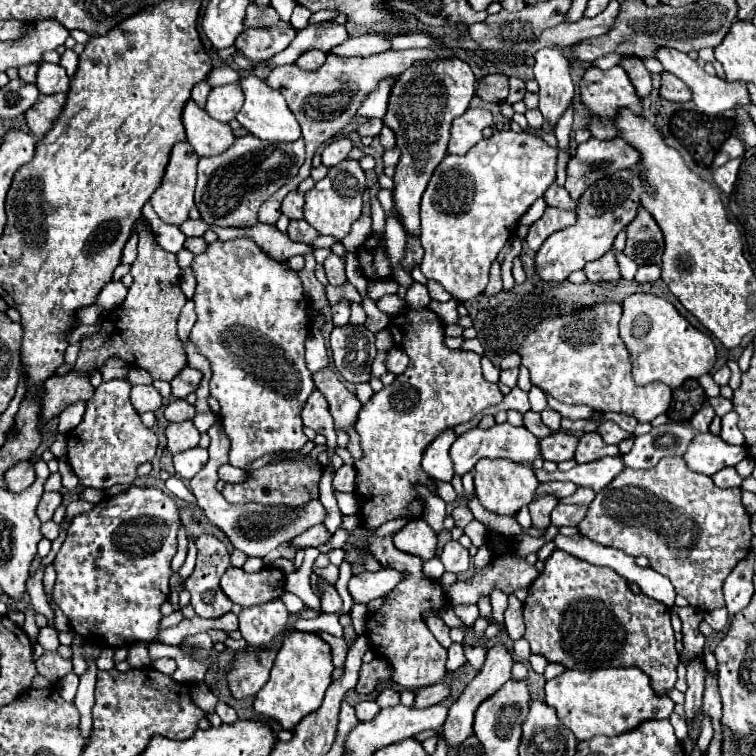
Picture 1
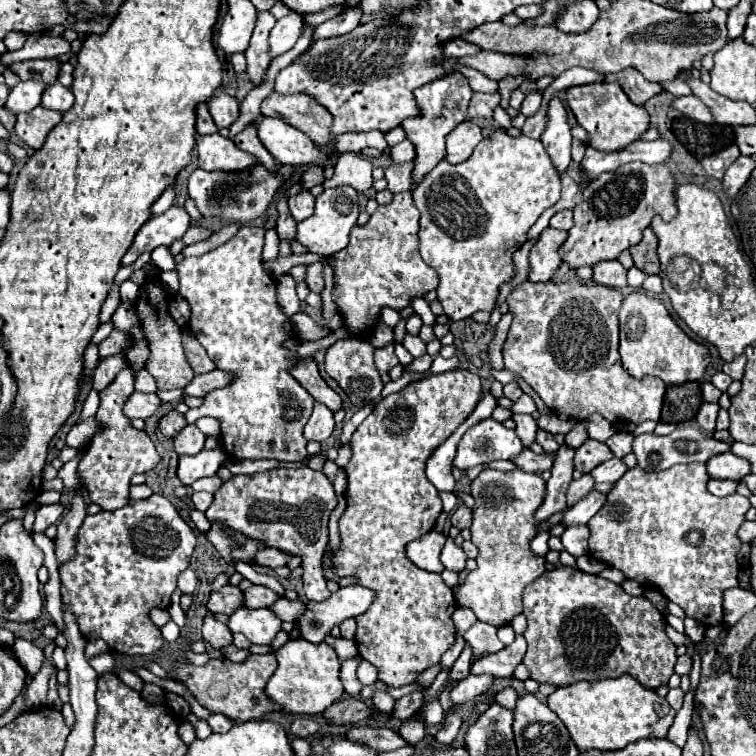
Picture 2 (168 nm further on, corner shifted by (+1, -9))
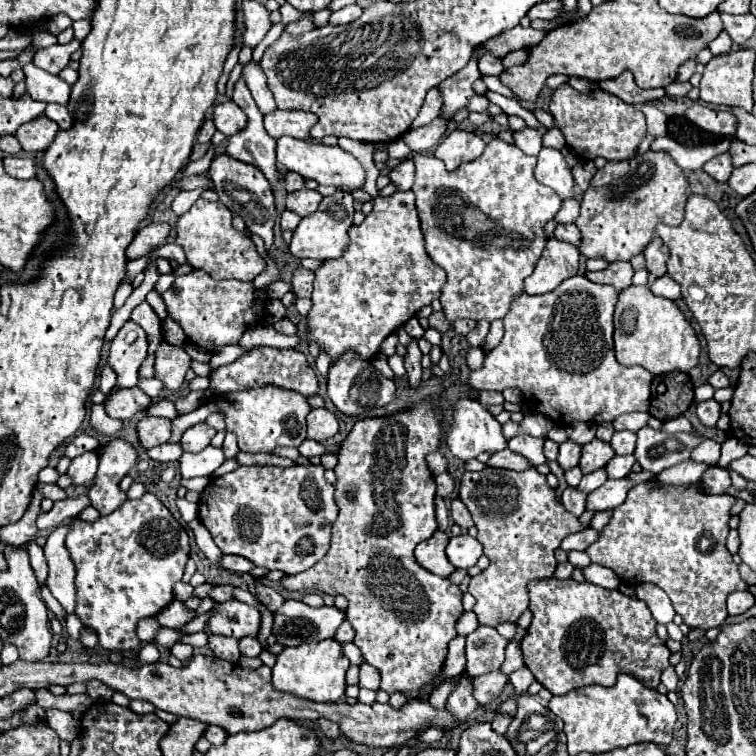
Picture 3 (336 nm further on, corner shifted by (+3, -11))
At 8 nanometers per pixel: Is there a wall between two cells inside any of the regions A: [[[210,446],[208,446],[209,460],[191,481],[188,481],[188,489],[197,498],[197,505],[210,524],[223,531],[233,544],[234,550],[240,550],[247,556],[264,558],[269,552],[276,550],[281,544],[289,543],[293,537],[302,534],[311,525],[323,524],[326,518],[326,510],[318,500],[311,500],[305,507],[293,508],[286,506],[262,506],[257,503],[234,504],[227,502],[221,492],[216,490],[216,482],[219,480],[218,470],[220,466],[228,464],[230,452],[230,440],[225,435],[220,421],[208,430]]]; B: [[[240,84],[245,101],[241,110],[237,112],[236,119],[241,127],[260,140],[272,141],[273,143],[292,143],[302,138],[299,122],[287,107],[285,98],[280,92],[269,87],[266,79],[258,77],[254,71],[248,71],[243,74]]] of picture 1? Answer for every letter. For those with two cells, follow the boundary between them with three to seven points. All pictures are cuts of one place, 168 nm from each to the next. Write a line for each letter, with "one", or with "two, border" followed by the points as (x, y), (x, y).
A: one
B: one

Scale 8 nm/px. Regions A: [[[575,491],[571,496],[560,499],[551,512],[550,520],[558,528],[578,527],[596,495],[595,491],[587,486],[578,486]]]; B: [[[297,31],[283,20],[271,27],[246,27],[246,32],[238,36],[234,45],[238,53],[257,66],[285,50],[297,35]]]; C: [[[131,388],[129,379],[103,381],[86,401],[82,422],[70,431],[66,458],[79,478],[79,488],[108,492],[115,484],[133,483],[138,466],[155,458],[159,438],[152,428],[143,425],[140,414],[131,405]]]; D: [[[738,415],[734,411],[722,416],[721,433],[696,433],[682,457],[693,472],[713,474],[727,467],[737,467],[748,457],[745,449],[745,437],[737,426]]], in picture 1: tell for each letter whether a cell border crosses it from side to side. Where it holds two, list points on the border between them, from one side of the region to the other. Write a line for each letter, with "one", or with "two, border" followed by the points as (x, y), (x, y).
A: two, border (558, 504), (564, 502), (585, 504), (587, 506)
B: one
C: one
D: two, border (717, 435), (729, 443), (743, 445)

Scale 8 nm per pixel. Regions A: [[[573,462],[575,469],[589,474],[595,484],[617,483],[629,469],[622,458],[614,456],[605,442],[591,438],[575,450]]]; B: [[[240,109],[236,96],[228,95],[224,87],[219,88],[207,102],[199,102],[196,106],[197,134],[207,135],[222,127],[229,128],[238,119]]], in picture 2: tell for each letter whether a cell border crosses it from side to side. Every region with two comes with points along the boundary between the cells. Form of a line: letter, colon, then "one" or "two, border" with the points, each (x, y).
A: two, border (614, 457), (612, 456), (597, 464), (588, 473)
B: two, border (207, 102), (208, 112), (218, 128)

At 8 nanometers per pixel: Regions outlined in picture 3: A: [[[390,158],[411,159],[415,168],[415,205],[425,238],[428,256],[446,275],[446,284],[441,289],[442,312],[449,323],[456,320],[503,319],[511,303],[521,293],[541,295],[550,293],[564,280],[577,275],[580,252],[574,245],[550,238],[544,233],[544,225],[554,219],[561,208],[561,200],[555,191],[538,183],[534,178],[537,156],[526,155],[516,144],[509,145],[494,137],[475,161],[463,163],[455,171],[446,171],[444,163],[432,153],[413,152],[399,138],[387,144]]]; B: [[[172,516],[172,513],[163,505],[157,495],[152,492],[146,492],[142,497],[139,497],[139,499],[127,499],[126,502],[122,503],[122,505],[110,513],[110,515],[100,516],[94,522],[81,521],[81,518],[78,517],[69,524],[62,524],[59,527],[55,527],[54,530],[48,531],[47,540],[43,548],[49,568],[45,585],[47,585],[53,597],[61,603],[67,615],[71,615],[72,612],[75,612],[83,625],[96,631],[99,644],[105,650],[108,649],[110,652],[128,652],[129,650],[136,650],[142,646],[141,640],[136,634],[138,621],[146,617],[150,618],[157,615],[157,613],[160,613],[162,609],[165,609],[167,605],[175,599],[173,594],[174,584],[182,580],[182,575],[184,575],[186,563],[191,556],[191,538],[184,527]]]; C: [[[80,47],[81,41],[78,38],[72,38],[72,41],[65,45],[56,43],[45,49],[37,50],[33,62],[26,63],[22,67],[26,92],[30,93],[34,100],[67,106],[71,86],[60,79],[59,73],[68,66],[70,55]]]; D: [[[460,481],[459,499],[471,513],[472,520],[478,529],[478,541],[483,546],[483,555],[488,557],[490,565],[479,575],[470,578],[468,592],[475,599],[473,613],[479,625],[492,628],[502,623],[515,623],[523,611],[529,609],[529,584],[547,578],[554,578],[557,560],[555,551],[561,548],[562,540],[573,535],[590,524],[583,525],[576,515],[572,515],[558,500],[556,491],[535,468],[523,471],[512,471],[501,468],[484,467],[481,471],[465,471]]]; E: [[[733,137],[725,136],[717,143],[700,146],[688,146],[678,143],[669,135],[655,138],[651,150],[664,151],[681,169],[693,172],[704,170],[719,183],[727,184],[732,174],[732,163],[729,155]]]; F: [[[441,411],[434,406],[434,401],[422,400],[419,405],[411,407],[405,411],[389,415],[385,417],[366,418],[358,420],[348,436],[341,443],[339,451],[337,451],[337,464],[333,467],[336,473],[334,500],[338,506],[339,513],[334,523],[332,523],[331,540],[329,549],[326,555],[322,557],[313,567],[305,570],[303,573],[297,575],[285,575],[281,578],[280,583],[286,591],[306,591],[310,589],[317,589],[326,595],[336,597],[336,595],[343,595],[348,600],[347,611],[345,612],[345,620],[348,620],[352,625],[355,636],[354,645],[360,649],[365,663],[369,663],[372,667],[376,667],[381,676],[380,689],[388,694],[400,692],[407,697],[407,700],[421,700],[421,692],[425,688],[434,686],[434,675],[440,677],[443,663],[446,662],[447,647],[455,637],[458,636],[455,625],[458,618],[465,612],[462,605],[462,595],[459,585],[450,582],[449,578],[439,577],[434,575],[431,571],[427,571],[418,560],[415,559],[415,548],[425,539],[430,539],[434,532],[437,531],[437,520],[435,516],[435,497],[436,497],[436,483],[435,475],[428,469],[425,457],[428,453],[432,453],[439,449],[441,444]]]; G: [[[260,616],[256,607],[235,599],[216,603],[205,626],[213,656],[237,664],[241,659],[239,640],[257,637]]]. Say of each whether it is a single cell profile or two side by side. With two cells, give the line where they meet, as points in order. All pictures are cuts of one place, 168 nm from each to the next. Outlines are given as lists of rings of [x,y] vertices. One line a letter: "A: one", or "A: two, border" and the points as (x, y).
A: two, border (549, 238), (533, 270), (523, 282), (523, 292)
B: two, border (70, 523), (65, 535), (64, 546), (75, 569), (75, 611)
C: two, border (33, 61), (39, 68), (58, 75)
D: one
E: two, border (728, 152), (723, 152), (710, 158), (702, 166), (703, 169)
F: one
G: two, border (209, 634), (221, 634), (239, 639)

